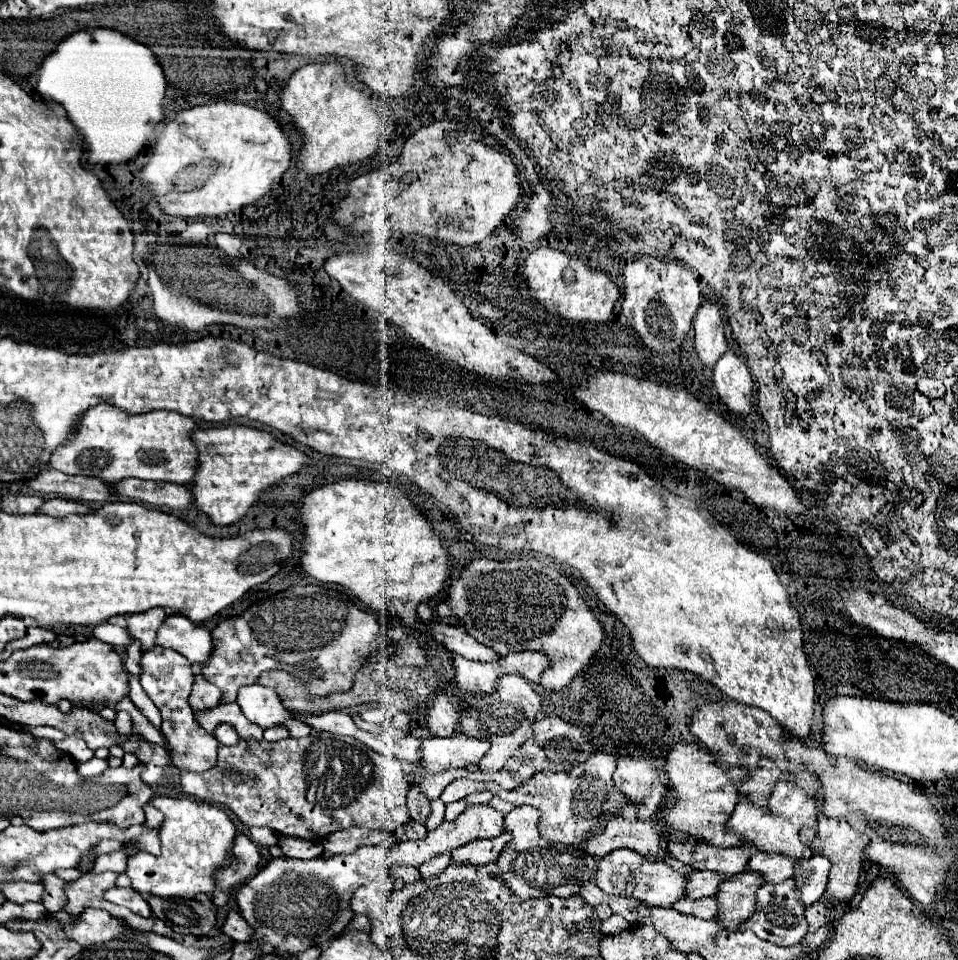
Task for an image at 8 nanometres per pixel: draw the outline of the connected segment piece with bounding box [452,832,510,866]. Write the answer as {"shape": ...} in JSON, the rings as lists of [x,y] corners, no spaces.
{"shape":[[[502,832],[498,838],[482,838],[476,842],[470,842],[458,850],[454,850],[452,854],[452,862],[456,864],[490,864],[498,858],[498,854],[502,852],[502,848],[510,842],[510,834]]]}

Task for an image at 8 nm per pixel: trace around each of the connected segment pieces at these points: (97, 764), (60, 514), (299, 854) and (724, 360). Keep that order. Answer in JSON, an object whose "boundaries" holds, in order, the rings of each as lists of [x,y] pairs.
{"boundaries":[[[[92,758],[92,760],[88,760],[88,762],[80,762],[80,764],[78,764],[78,774],[86,776],[86,778],[92,778],[92,776],[102,774],[106,768],[108,768],[108,760]]],[[[66,498],[46,500],[38,510],[38,514],[48,514],[48,516],[56,516],[56,518],[64,518],[68,514],[88,514],[88,512],[92,512],[90,506],[80,504],[80,502],[70,502]]],[[[278,836],[278,846],[288,858],[316,858],[318,854],[324,852],[320,842],[304,840],[304,838],[294,838],[294,836]]],[[[726,350],[726,354],[718,360],[712,380],[720,400],[728,406],[728,410],[736,412],[738,416],[750,414],[754,382],[746,362],[734,350]]]]}

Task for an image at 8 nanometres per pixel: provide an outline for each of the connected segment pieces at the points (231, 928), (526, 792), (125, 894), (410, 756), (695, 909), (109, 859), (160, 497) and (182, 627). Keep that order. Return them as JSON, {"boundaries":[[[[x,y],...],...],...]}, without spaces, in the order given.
{"boundaries":[[[[230,910],[228,916],[226,916],[226,922],[222,926],[222,932],[226,936],[230,936],[232,940],[236,942],[248,942],[250,936],[252,936],[252,930],[250,926],[246,924],[246,920],[236,912],[236,910]]],[[[596,754],[592,758],[588,758],[586,762],[582,762],[580,766],[572,768],[570,772],[538,772],[534,774],[528,782],[524,782],[522,786],[518,786],[516,790],[502,790],[493,782],[474,782],[466,779],[456,779],[452,784],[448,784],[444,788],[444,792],[440,794],[440,800],[444,804],[456,802],[468,794],[474,792],[490,790],[494,794],[498,794],[502,800],[512,802],[512,804],[530,804],[534,808],[540,810],[540,822],[538,822],[538,830],[542,834],[542,838],[548,838],[548,842],[554,844],[568,844],[568,846],[578,846],[584,838],[588,838],[594,830],[598,820],[608,820],[610,816],[614,816],[620,808],[624,808],[626,804],[630,804],[614,786],[612,782],[612,774],[616,768],[616,758],[612,754]]],[[[110,888],[110,890],[106,890],[106,900],[126,906],[128,910],[132,910],[134,914],[140,914],[144,918],[152,916],[152,910],[150,910],[148,902],[144,900],[144,896],[132,888]]],[[[408,736],[404,739],[393,740],[394,754],[399,760],[416,762],[419,760],[419,747],[421,740]]],[[[682,898],[682,902],[674,902],[674,910],[680,910],[680,914],[690,914],[702,920],[712,920],[718,914],[716,908],[716,898],[700,898],[700,900],[690,900],[690,898]]],[[[122,850],[118,854],[102,854],[102,858],[96,858],[96,864],[94,864],[94,870],[92,872],[106,872],[106,870],[112,870],[116,874],[124,872],[126,870],[126,854],[122,854]]],[[[126,478],[122,482],[112,484],[112,492],[116,496],[128,498],[132,502],[144,502],[144,504],[152,504],[152,506],[168,506],[168,508],[176,508],[176,510],[186,510],[192,506],[190,490],[186,486],[178,486],[172,482]]],[[[174,614],[158,628],[154,646],[176,650],[192,664],[202,664],[212,652],[212,636],[206,626],[194,626],[186,616]]]]}

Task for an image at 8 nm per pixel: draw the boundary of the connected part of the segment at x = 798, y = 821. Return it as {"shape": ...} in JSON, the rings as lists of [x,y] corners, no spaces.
{"shape":[[[776,782],[774,792],[768,800],[768,814],[762,808],[756,808],[750,800],[742,800],[728,820],[728,832],[738,834],[744,846],[758,848],[760,852],[768,854],[784,854],[796,860],[810,858],[812,850],[798,838],[802,828],[816,828],[818,818],[818,802],[820,798],[808,796],[802,788],[796,788],[790,782]]]}

